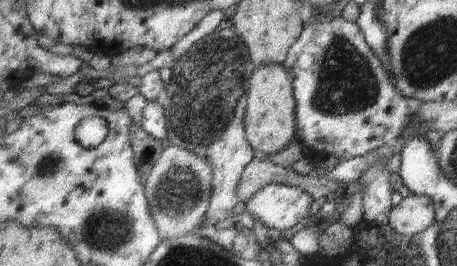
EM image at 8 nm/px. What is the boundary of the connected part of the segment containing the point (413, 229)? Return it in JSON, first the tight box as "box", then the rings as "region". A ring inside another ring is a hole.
{"box":[390,194,436,237],"region":[[[412,194],[392,209],[390,229],[413,237],[430,228],[436,218],[434,200],[430,196]]]}

